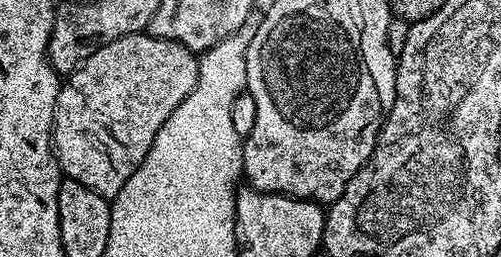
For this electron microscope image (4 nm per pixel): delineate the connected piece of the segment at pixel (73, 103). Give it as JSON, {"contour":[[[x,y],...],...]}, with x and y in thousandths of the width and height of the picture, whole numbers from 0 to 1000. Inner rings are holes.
{"contour":[[[297,128],[250,136],[194,183],[152,272],[130,296],[116,342],[104,568],[126,685],[160,704],[160,720],[176,720],[176,735],[202,759],[236,759],[248,704],[255,704],[255,689],[263,689],[263,673],[287,626],[327,471],[335,471],[359,393],[383,362],[395,311],[395,237],[397,218],[377,198],[365,167],[315,152]]]}

